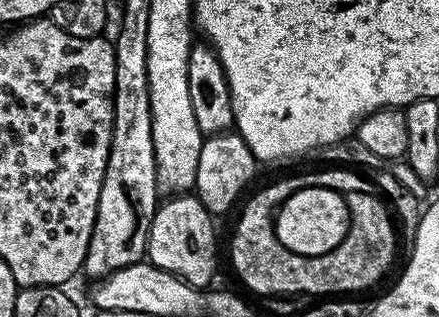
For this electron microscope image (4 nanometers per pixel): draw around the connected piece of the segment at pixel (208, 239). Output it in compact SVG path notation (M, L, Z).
M186 192L166 197L158 205L151 220L148 261L183 279L187 284L208 287L217 270L217 230L213 222L214 215L197 199L196 193Z

